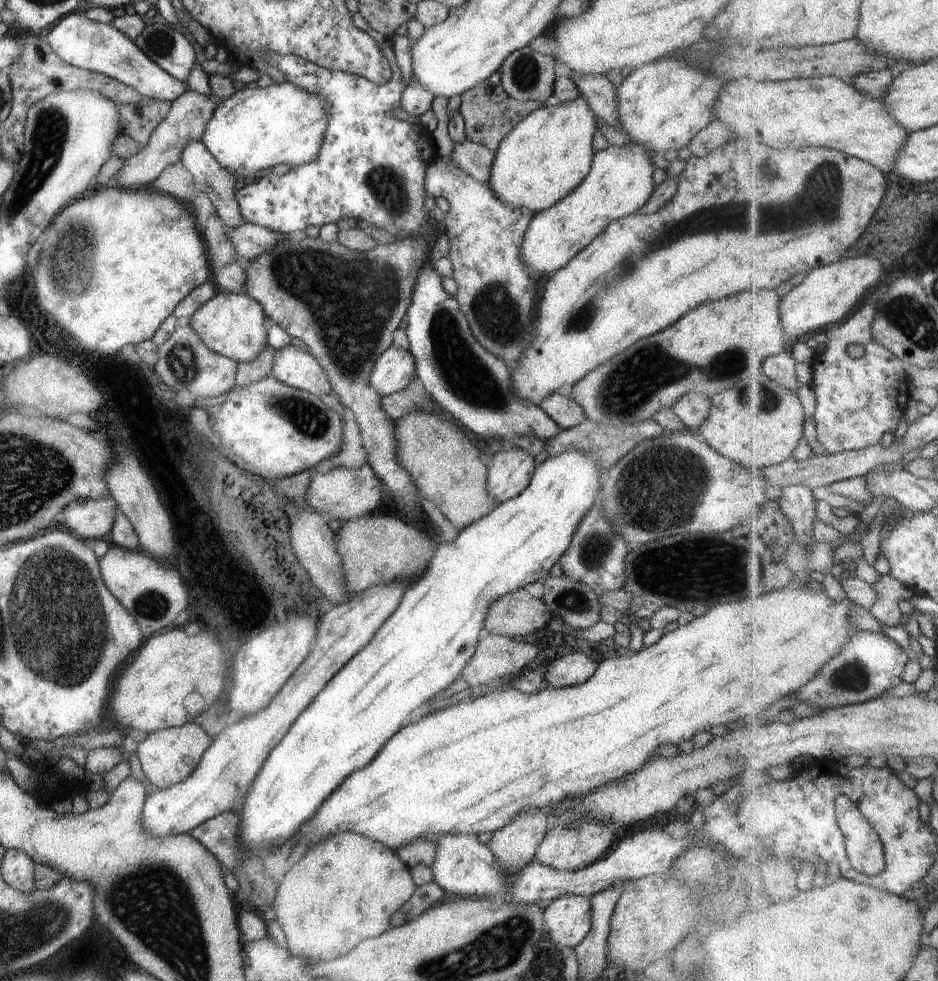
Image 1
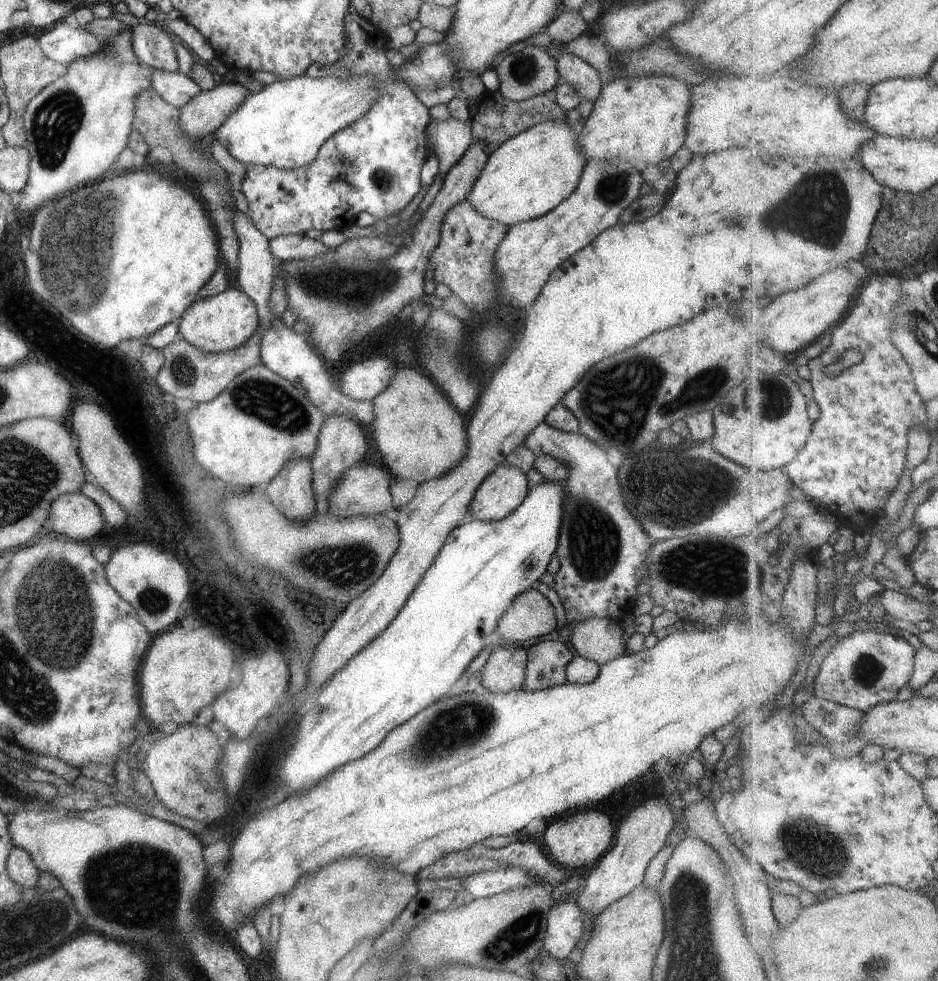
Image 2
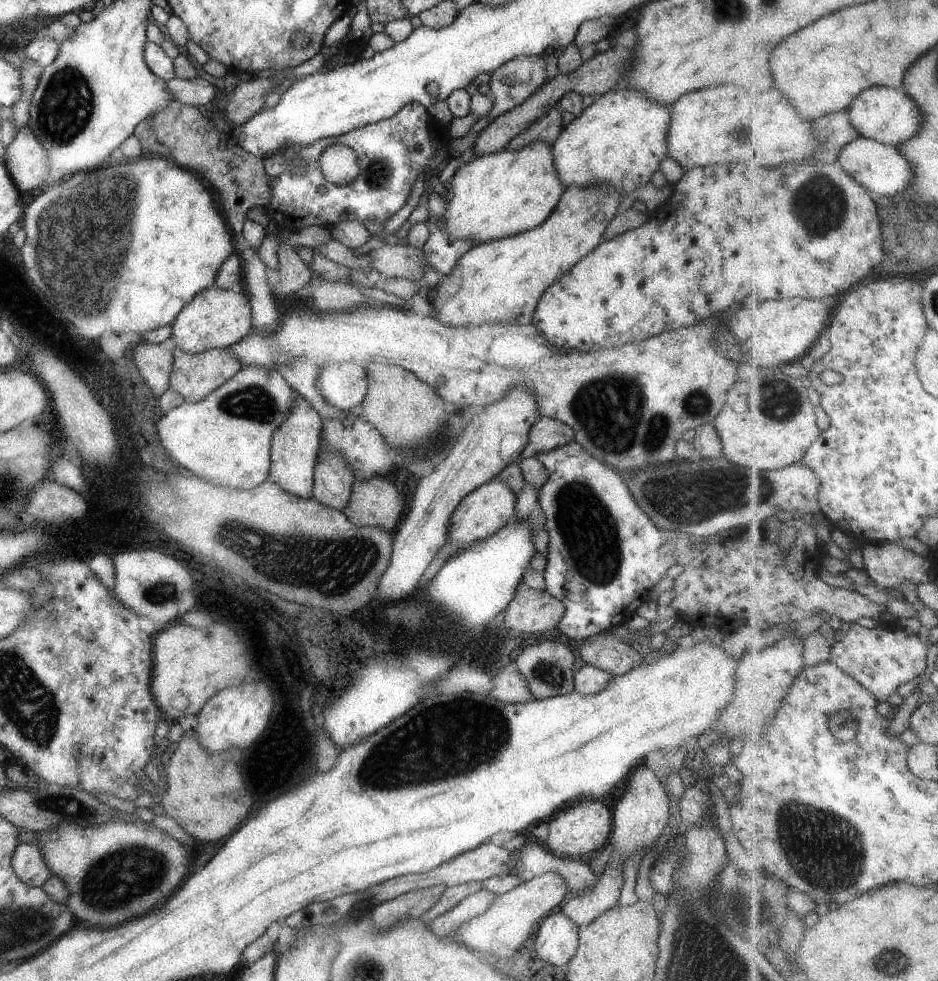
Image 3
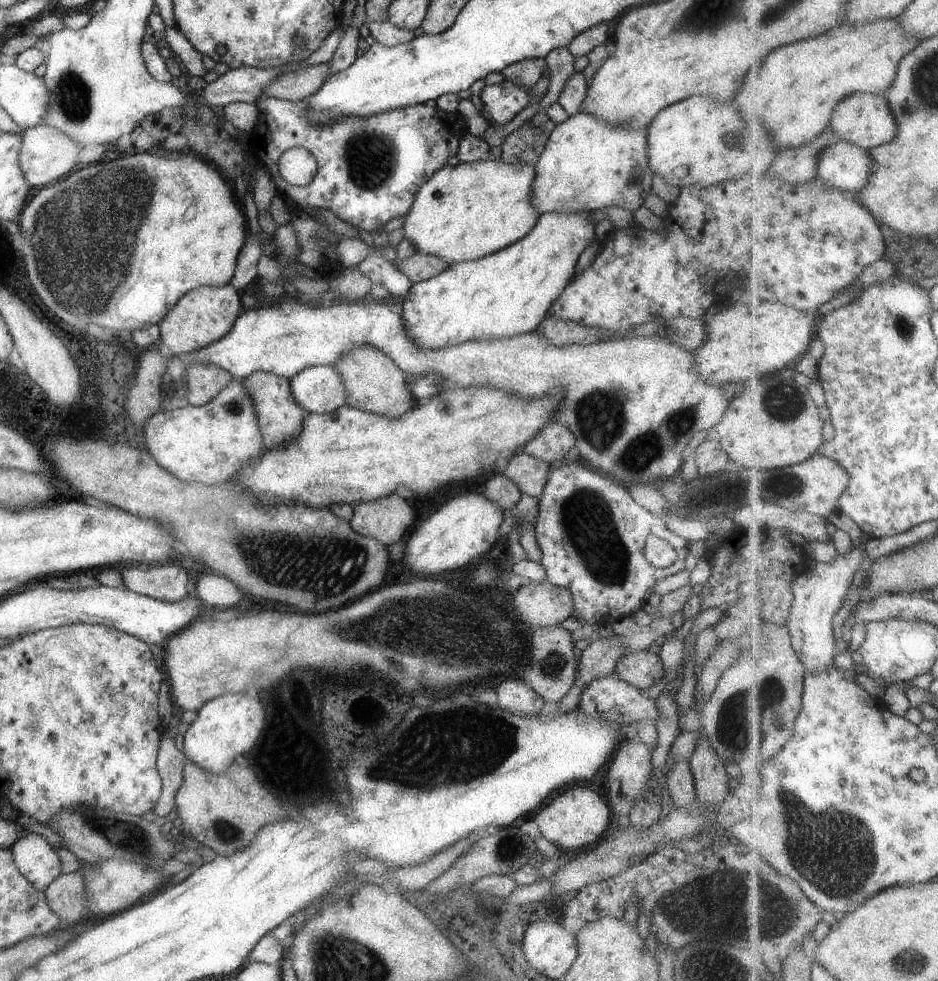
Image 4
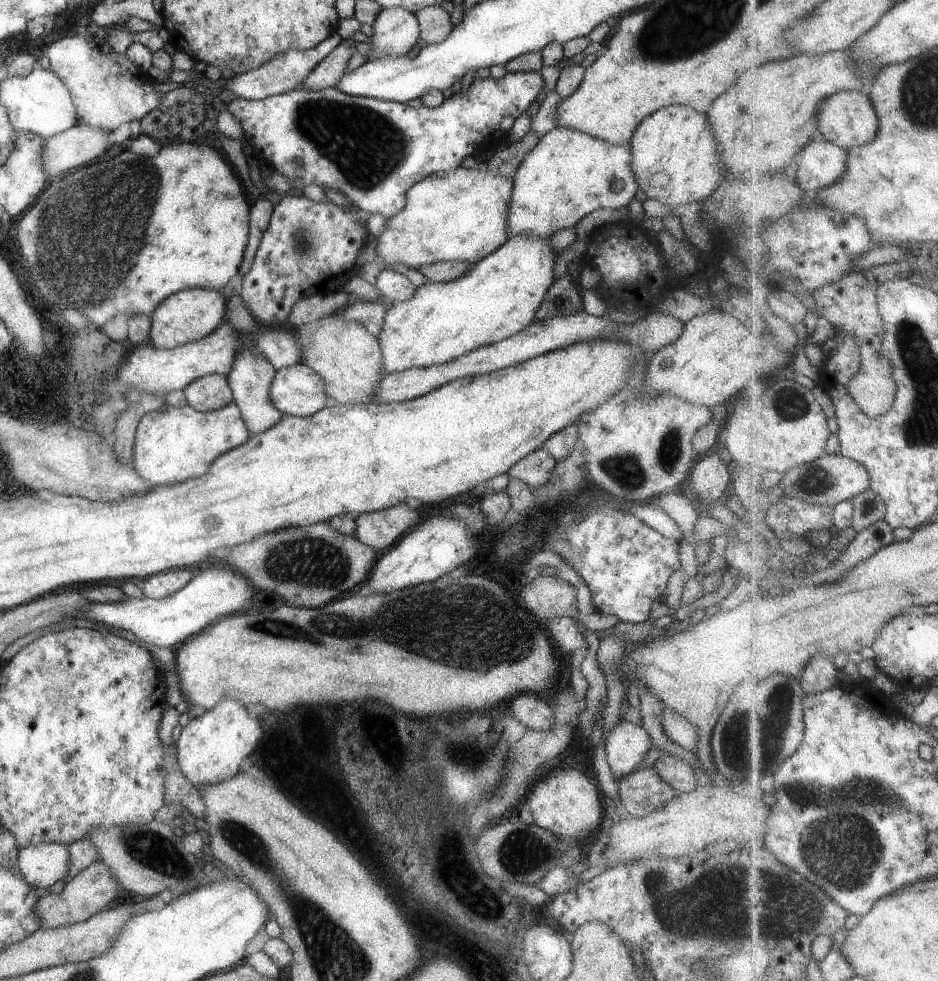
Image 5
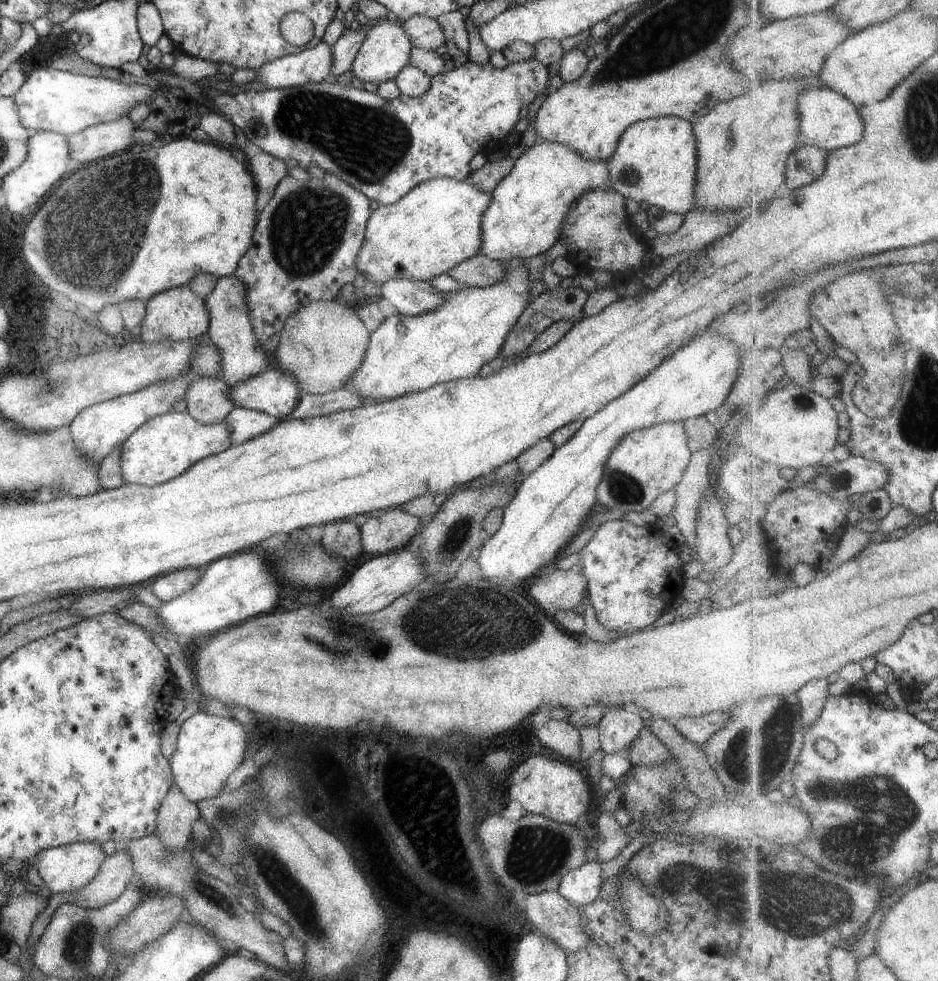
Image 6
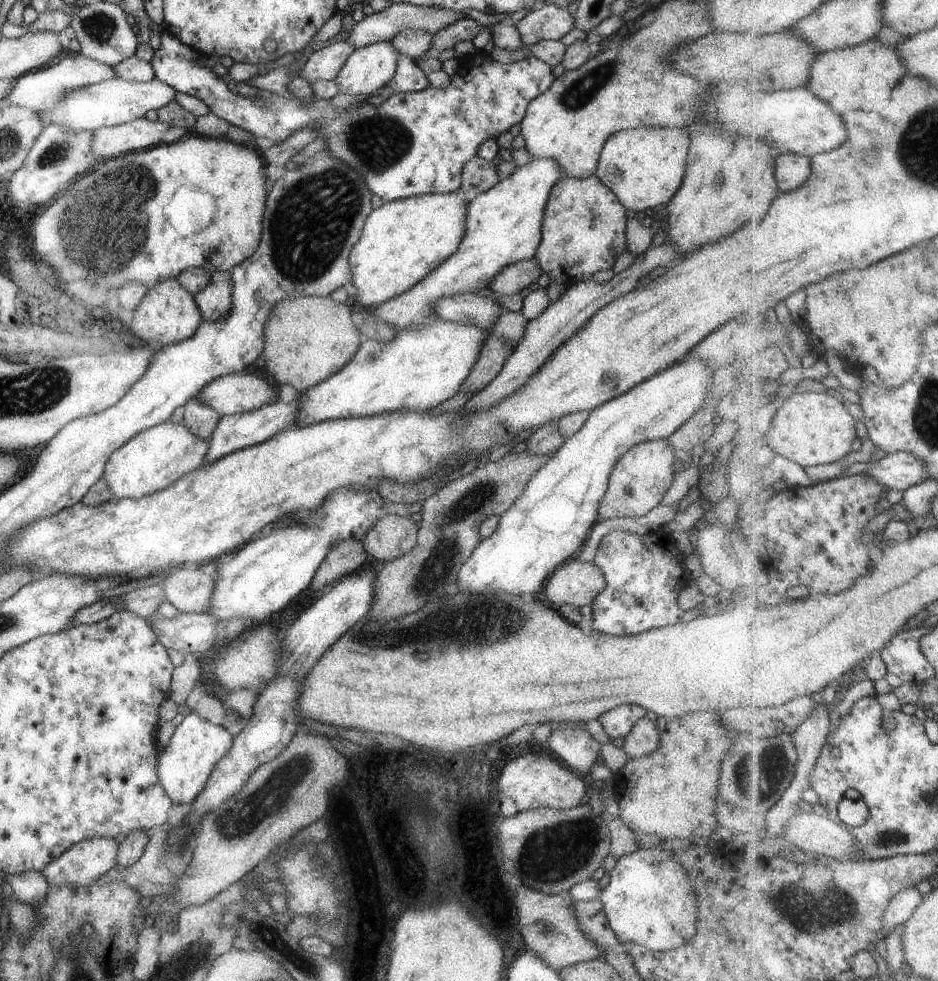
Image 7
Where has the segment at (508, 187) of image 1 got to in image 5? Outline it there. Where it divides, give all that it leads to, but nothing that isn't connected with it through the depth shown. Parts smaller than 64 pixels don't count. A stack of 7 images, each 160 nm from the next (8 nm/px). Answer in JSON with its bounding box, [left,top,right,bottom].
[373,162,512,268]

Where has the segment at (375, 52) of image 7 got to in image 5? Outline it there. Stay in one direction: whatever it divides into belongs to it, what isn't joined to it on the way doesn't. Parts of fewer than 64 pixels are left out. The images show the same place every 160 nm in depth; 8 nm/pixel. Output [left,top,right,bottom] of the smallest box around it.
[369,7,420,58]

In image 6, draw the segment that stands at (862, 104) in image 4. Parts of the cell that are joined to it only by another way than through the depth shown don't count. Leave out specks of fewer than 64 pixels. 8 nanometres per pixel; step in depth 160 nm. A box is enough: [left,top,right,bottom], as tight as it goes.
[798,86,866,152]

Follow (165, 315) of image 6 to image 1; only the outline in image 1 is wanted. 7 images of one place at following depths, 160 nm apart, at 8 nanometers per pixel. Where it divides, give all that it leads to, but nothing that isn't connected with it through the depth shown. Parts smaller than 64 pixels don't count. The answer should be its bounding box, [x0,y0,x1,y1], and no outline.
[188,292,266,363]

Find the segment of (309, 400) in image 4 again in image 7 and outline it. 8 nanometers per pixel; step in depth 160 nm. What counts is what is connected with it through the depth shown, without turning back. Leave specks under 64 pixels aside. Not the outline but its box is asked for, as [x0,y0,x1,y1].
[193,372,277,417]

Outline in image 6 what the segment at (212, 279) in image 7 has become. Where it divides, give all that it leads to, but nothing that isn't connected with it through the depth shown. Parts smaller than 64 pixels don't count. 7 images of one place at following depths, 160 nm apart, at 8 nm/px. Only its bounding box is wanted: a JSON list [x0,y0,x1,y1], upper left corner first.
[204,274,270,387]

